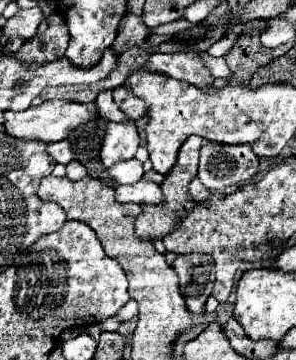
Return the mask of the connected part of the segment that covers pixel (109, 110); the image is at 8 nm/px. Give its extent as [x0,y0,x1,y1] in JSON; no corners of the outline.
[95,90,129,122]

